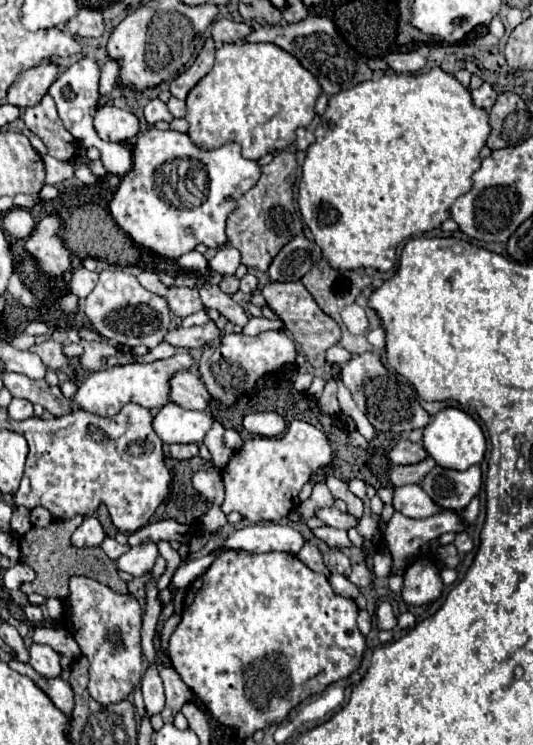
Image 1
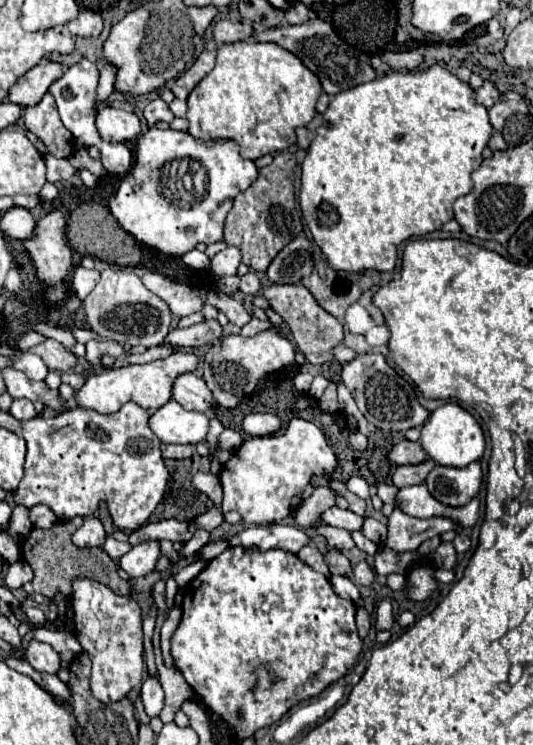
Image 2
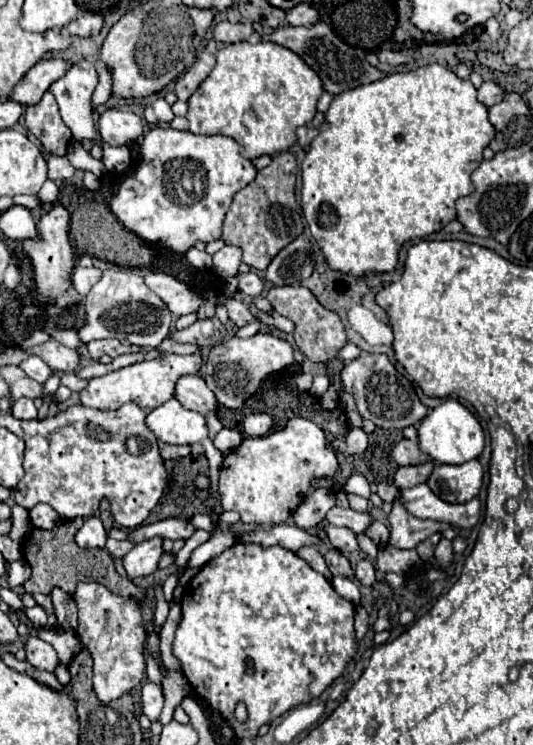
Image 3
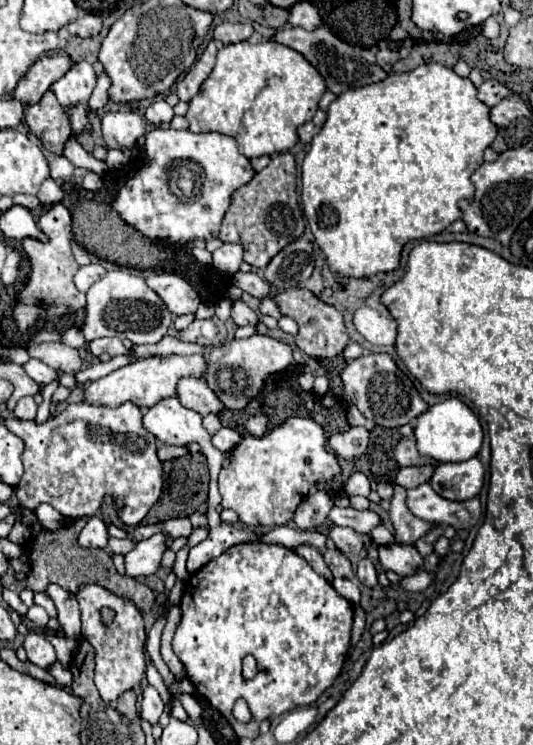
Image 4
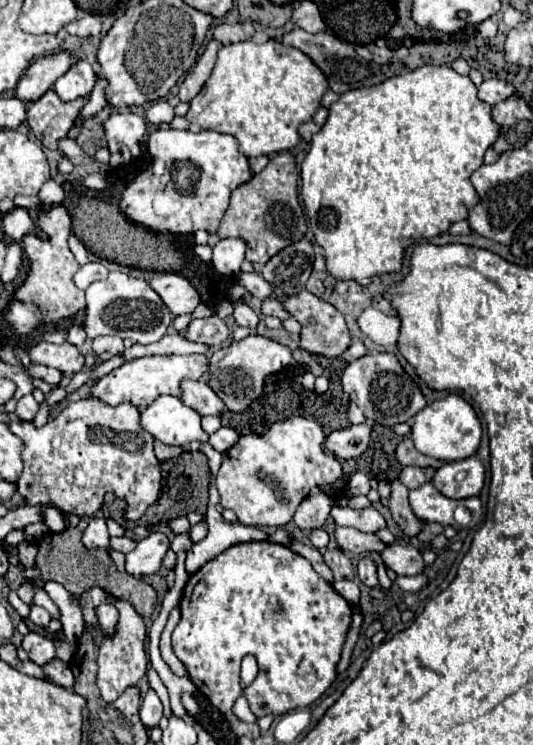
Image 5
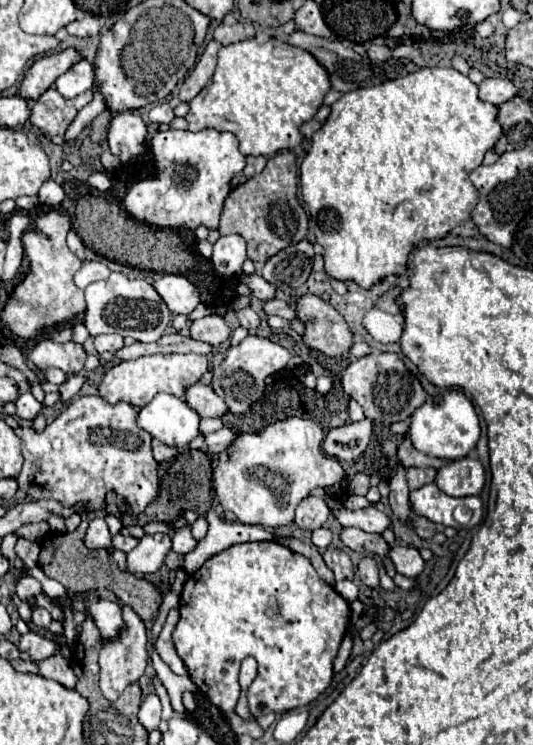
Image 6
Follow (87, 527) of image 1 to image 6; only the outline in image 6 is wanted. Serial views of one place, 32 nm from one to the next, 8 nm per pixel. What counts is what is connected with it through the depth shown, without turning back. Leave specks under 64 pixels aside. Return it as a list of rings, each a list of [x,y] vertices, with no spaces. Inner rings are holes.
[[[96,516],[90,520],[90,526],[88,526],[86,536],[84,536],[84,544],[90,550],[110,548],[110,532],[108,532],[108,526],[106,526],[102,516]]]

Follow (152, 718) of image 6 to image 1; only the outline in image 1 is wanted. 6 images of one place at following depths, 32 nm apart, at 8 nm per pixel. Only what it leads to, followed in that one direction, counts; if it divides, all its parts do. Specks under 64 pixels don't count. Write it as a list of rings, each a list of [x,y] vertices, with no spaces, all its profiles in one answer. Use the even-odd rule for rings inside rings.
[[[148,664],[144,676],[142,676],[142,694],[144,694],[144,704],[146,704],[146,712],[158,714],[164,708],[164,686],[162,686],[162,678],[158,674],[158,666]]]

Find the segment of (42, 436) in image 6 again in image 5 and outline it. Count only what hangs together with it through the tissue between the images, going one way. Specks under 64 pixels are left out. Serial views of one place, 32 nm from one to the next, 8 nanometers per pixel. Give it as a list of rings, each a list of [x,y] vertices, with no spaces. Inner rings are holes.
[[[84,398],[68,404],[54,420],[36,428],[32,422],[10,422],[8,428],[24,442],[24,472],[16,482],[28,506],[52,504],[62,514],[94,516],[106,492],[126,502],[124,520],[138,522],[162,490],[160,462],[154,456],[154,436],[140,426],[140,410],[128,402],[108,406]]]

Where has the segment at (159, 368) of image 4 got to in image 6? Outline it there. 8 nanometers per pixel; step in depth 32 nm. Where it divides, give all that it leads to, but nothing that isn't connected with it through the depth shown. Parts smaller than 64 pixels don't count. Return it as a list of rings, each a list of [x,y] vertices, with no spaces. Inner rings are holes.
[[[202,354],[142,356],[138,360],[120,362],[116,368],[106,372],[102,382],[100,382],[100,386],[98,386],[98,396],[104,398],[110,404],[128,402],[132,406],[144,408],[160,392],[166,392],[166,394],[182,398],[184,396],[184,388],[190,382],[198,382],[204,372],[208,372],[208,358]]]

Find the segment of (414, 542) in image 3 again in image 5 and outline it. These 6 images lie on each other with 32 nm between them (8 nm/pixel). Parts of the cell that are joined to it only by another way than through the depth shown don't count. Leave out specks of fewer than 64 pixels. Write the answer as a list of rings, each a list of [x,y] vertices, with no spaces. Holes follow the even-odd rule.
[[[398,480],[392,482],[390,512],[392,512],[392,518],[394,518],[396,526],[400,528],[400,532],[406,538],[414,538],[414,536],[418,536],[422,532],[424,522],[420,518],[416,518],[414,512],[410,512],[410,506],[408,506],[408,488],[404,488],[404,484],[400,484]]]

